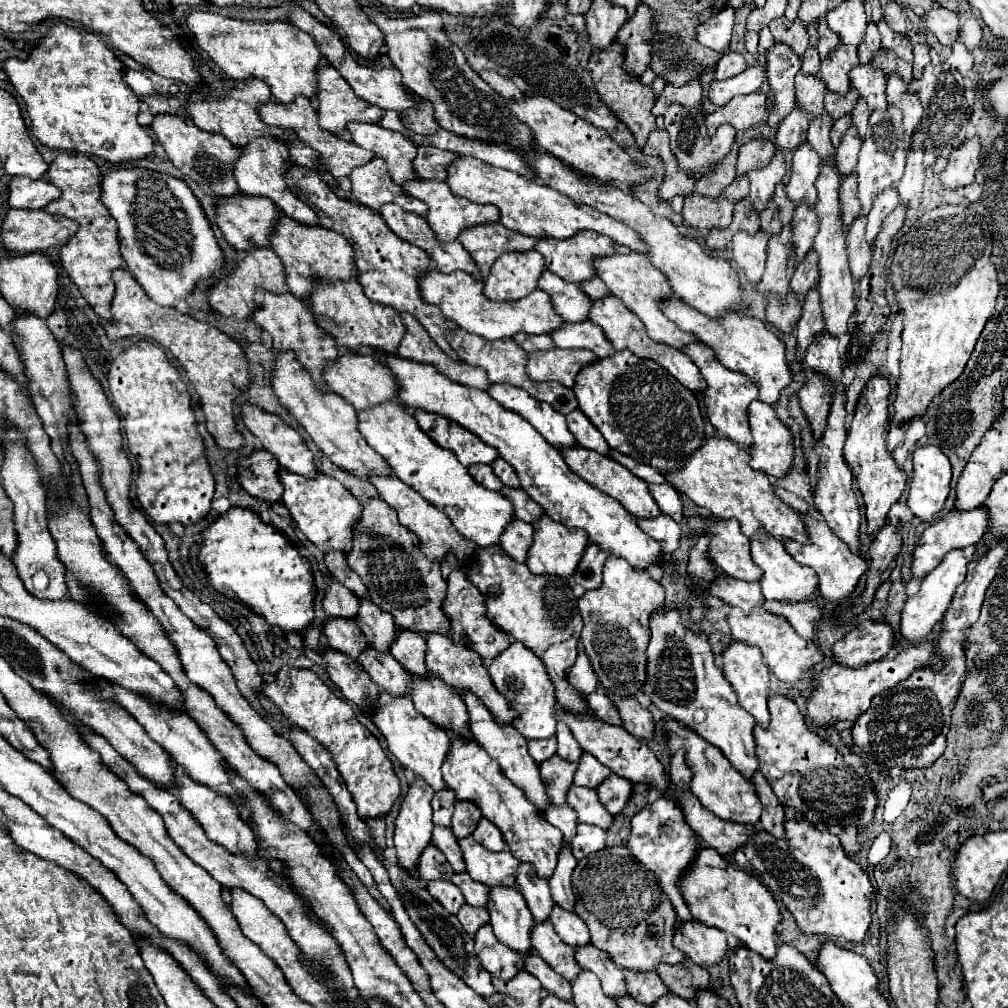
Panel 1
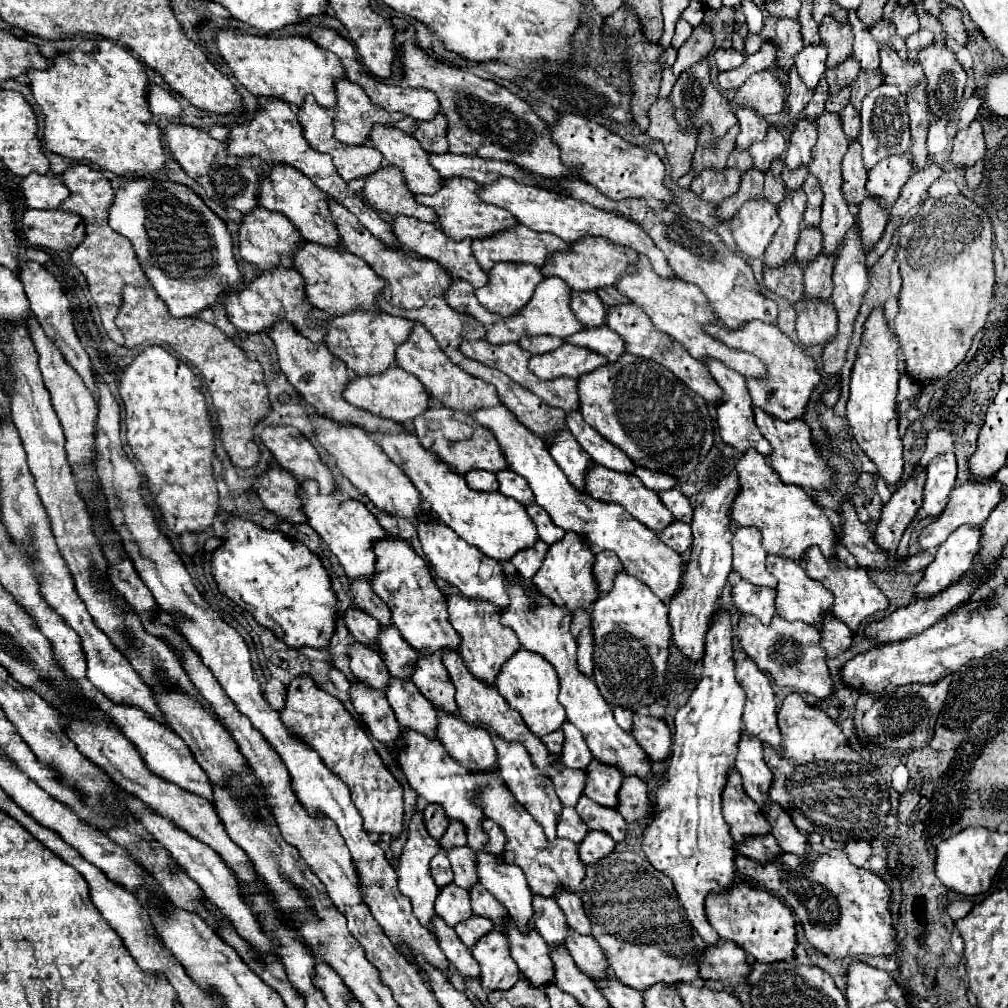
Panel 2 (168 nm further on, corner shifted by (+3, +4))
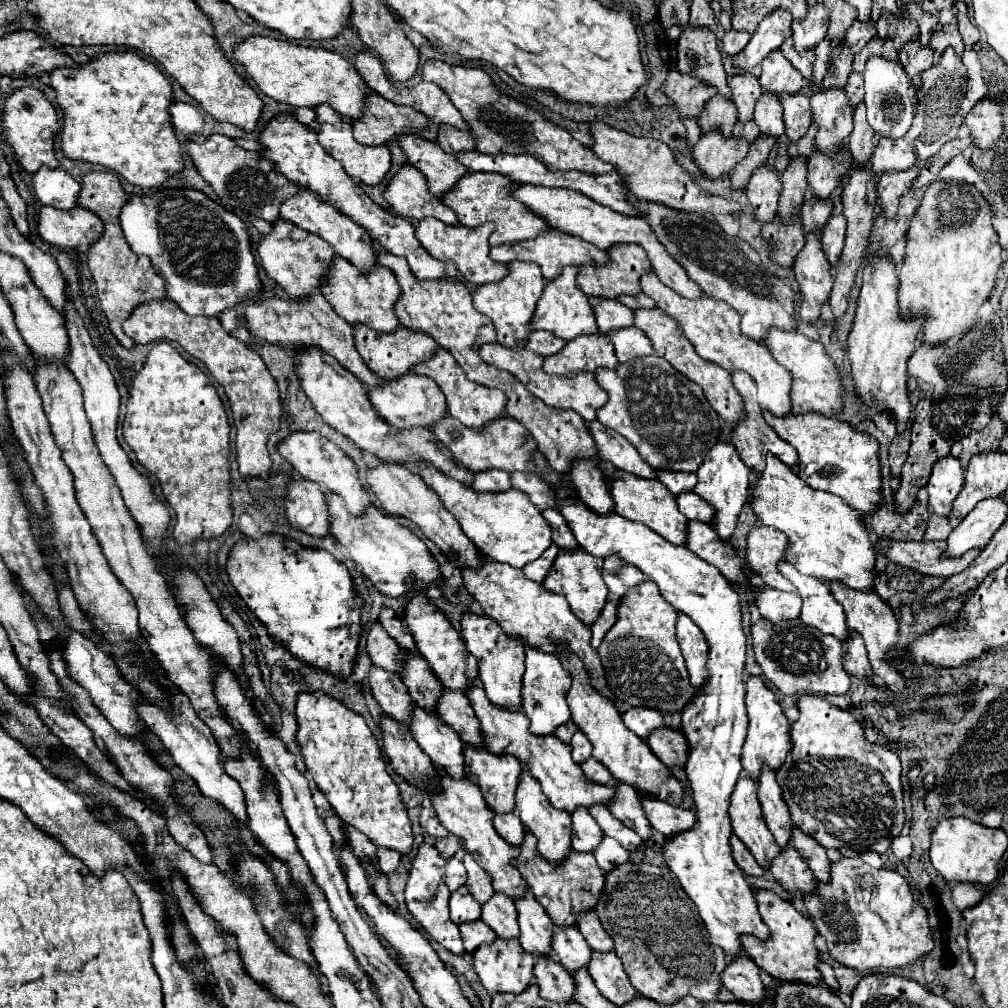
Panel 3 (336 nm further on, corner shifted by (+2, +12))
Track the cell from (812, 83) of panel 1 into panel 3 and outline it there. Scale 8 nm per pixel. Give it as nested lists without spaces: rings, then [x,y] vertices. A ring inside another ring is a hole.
[[[821,4],[809,6],[807,16],[803,20],[793,20],[793,42],[797,52],[813,50],[815,44],[823,40],[829,26],[829,10]]]

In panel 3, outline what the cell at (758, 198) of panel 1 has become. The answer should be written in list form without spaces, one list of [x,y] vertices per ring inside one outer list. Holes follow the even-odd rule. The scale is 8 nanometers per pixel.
[[[763,92],[755,106],[755,122],[761,128],[761,134],[781,136],[785,134],[785,126],[781,120],[781,102],[777,96]]]

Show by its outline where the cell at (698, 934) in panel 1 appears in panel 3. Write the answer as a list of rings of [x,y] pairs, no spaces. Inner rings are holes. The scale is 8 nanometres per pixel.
[[[737,956],[737,960],[725,968],[721,980],[723,986],[731,990],[741,1002],[759,1006],[767,998],[767,988],[761,982],[759,968],[747,956]]]

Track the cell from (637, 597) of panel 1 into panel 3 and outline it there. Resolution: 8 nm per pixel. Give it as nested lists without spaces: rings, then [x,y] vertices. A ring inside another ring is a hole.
[[[647,580],[639,584],[635,590],[631,590],[627,596],[623,596],[621,602],[621,616],[617,624],[607,632],[603,638],[603,644],[599,646],[601,660],[605,664],[609,688],[613,696],[617,696],[625,706],[647,706],[661,712],[681,712],[689,700],[697,694],[697,690],[689,684],[689,674],[685,668],[683,654],[679,650],[677,638],[675,638],[675,622],[677,622],[677,610],[657,592],[657,584]]]

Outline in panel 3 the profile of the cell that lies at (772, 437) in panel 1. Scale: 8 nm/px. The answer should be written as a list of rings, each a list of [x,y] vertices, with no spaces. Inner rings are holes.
[[[763,412],[765,422],[799,452],[799,476],[815,490],[825,490],[845,498],[855,510],[873,514],[881,508],[881,464],[879,464],[879,442],[851,428],[847,422],[827,418],[821,414],[793,414],[789,420],[777,420],[771,412]]]

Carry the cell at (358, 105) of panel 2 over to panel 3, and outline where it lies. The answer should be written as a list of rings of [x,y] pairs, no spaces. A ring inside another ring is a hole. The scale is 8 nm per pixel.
[[[369,94],[365,100],[363,118],[351,124],[357,142],[367,146],[381,146],[389,144],[393,136],[427,128],[429,118],[409,106],[397,106],[377,94]]]

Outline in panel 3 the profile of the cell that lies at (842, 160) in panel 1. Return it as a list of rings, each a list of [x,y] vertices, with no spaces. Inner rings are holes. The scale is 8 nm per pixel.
[[[851,72],[849,74],[849,82],[847,82],[847,86],[845,86],[845,92],[847,92],[847,98],[849,98],[849,102],[851,102],[851,106],[853,104],[857,104],[857,102],[861,102],[863,100],[863,74],[857,74],[857,72]]]

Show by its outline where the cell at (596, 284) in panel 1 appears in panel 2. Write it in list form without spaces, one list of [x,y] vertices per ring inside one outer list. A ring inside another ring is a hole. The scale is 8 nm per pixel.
[[[612,286],[612,288],[600,288],[600,290],[596,290],[596,294],[602,298],[602,302],[604,302],[606,306],[614,306],[614,304],[628,302],[628,298],[622,296],[614,286]]]

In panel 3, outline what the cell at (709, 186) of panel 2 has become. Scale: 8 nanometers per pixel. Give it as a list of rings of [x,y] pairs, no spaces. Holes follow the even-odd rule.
[[[705,132],[693,146],[693,158],[703,172],[709,176],[721,176],[721,172],[731,172],[737,162],[747,156],[749,140],[723,136],[721,132]]]

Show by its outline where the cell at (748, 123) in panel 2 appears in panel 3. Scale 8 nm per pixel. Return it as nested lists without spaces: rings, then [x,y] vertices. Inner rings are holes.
[[[731,74],[727,76],[733,102],[739,110],[739,120],[747,122],[753,118],[753,108],[757,104],[757,96],[761,96],[761,86],[755,74]]]

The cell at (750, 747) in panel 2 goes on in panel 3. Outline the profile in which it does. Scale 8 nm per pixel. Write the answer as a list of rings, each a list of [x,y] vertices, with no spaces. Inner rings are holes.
[[[765,768],[765,772],[761,772],[757,794],[759,794],[759,802],[763,808],[767,828],[771,830],[779,848],[787,848],[791,842],[791,834],[793,834],[791,832],[793,820],[791,820],[789,808],[781,796],[781,788],[775,780],[775,772],[769,772],[769,768]]]

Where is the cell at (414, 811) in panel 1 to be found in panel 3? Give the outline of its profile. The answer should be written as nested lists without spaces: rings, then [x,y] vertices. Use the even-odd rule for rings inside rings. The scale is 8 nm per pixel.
[[[423,842],[421,848],[419,848],[417,858],[413,860],[409,882],[407,882],[407,888],[405,888],[407,910],[415,916],[415,920],[425,928],[425,932],[435,942],[439,942],[449,952],[453,952],[457,956],[463,956],[465,948],[463,948],[463,940],[461,940],[459,928],[449,918],[449,896],[451,896],[451,892],[445,886],[445,860],[439,856],[435,846]]]

